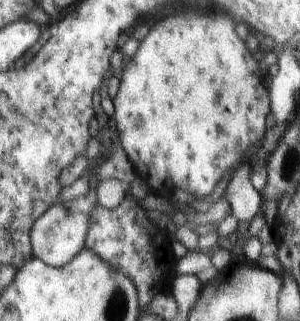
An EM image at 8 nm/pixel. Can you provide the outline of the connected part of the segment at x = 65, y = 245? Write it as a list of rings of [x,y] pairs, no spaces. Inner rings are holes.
[[[89,190],[85,195],[71,199],[68,202],[54,203],[50,210],[46,210],[40,218],[36,219],[30,231],[31,247],[33,248],[33,256],[42,259],[53,267],[63,267],[69,264],[78,253],[86,246],[87,235],[90,234],[91,217],[97,206],[97,194],[94,190]]]

